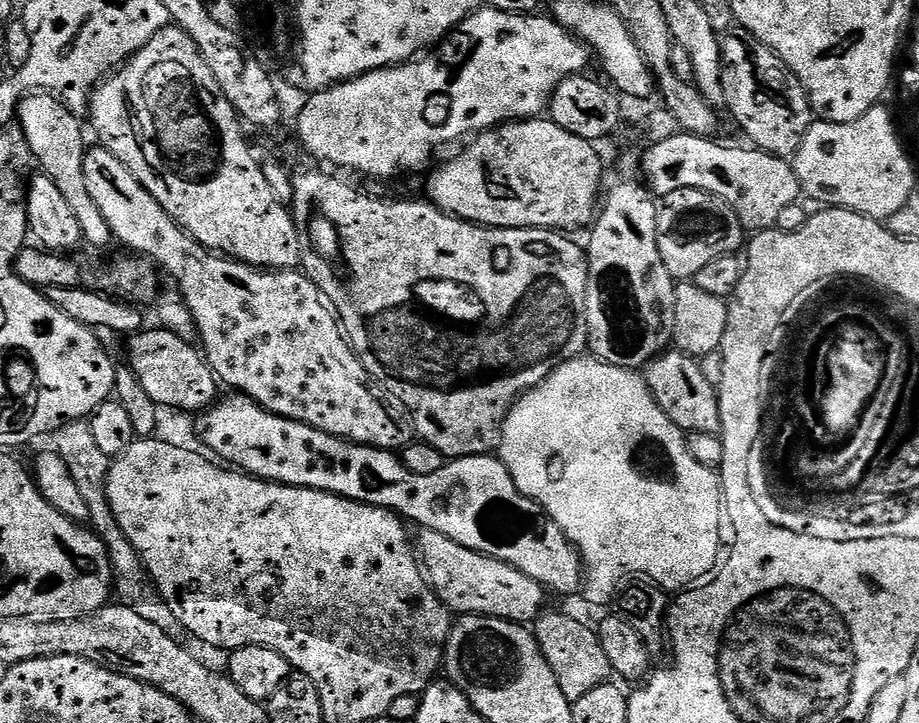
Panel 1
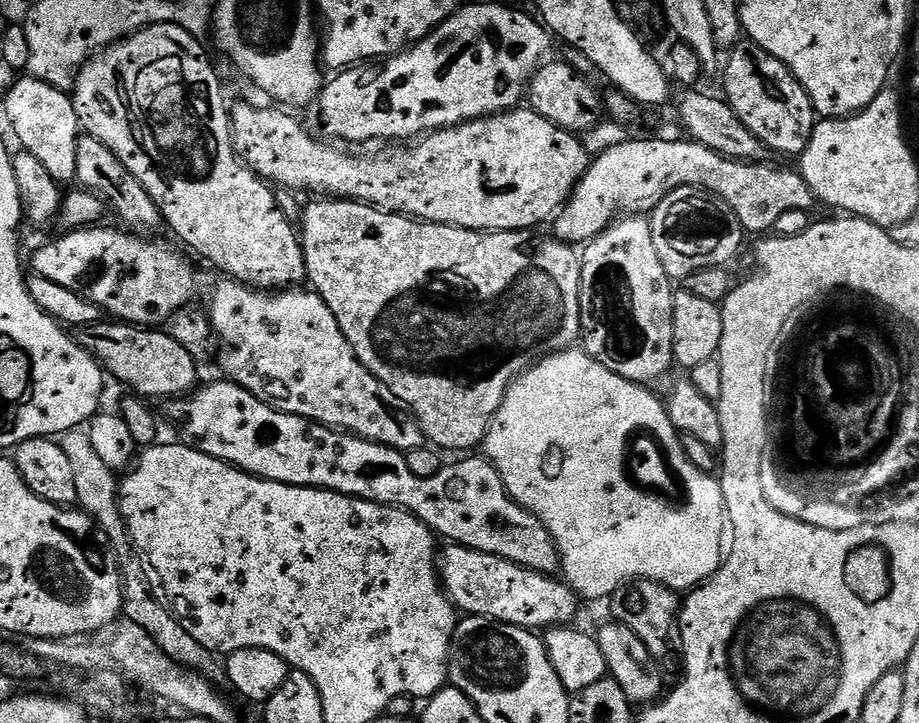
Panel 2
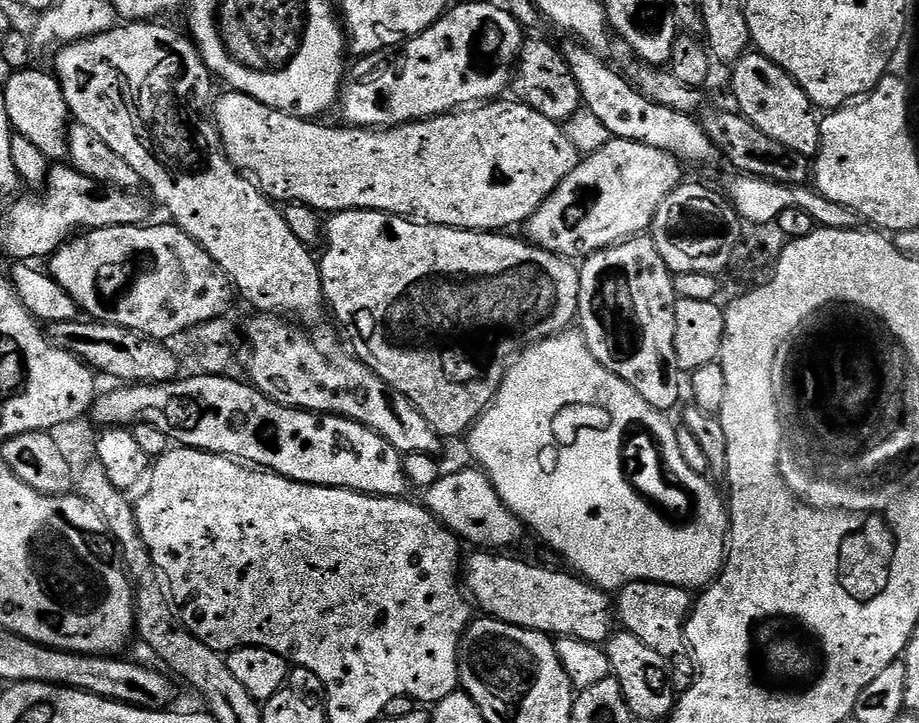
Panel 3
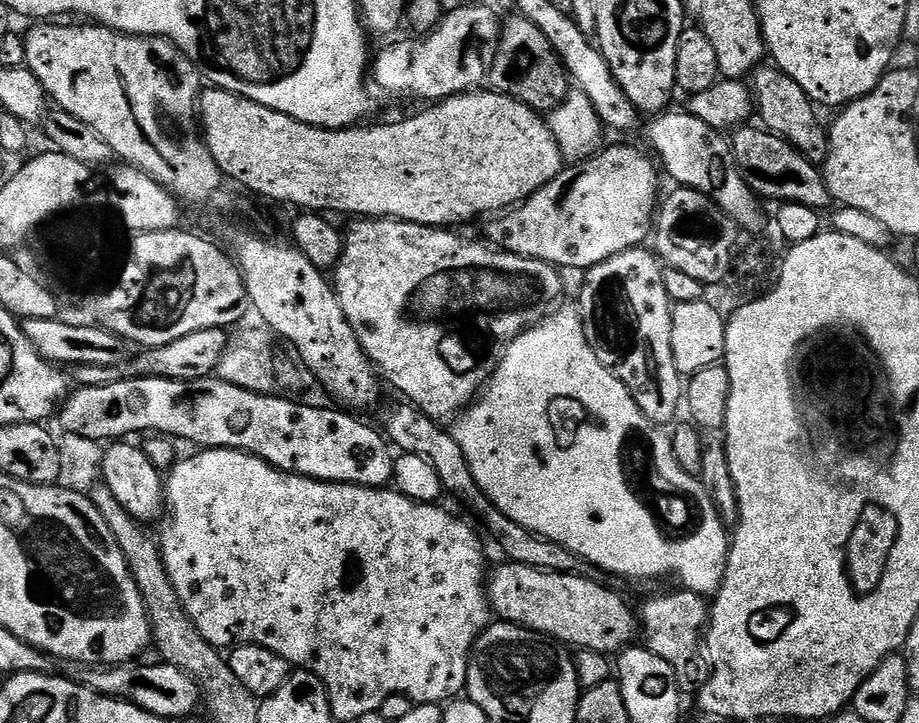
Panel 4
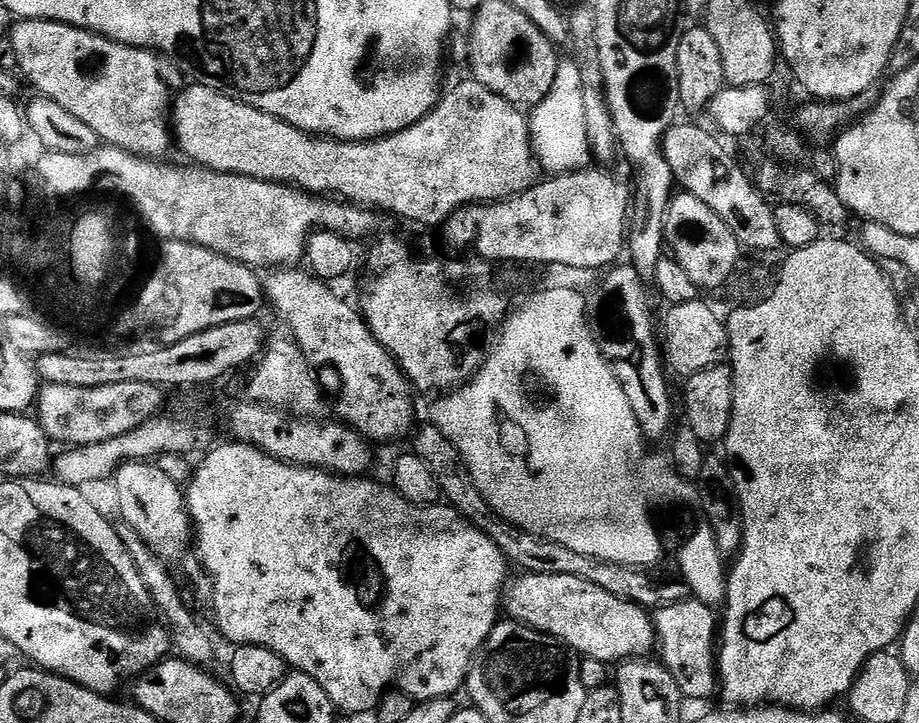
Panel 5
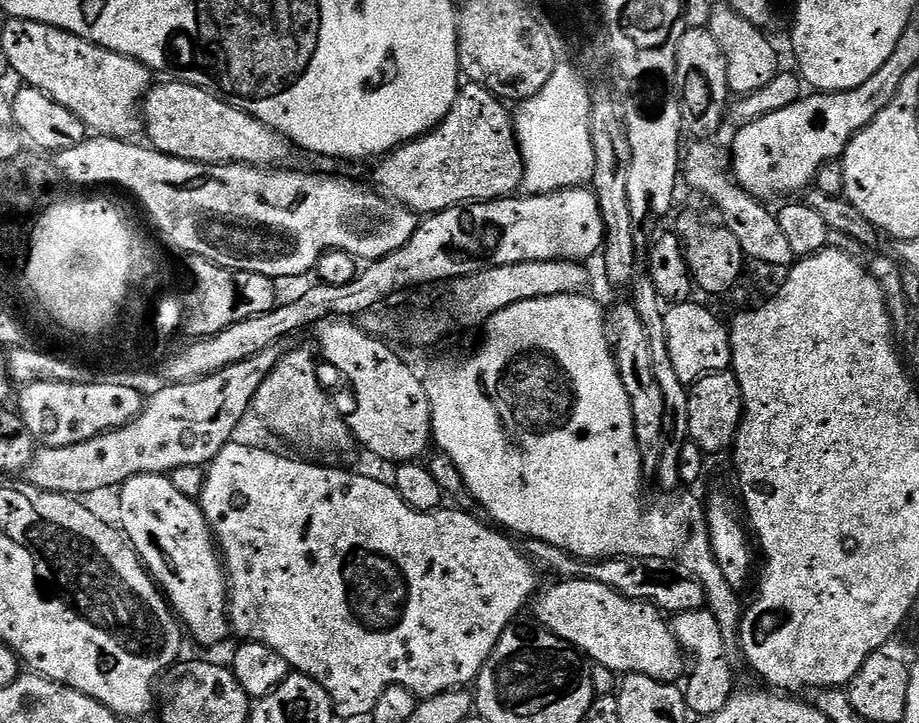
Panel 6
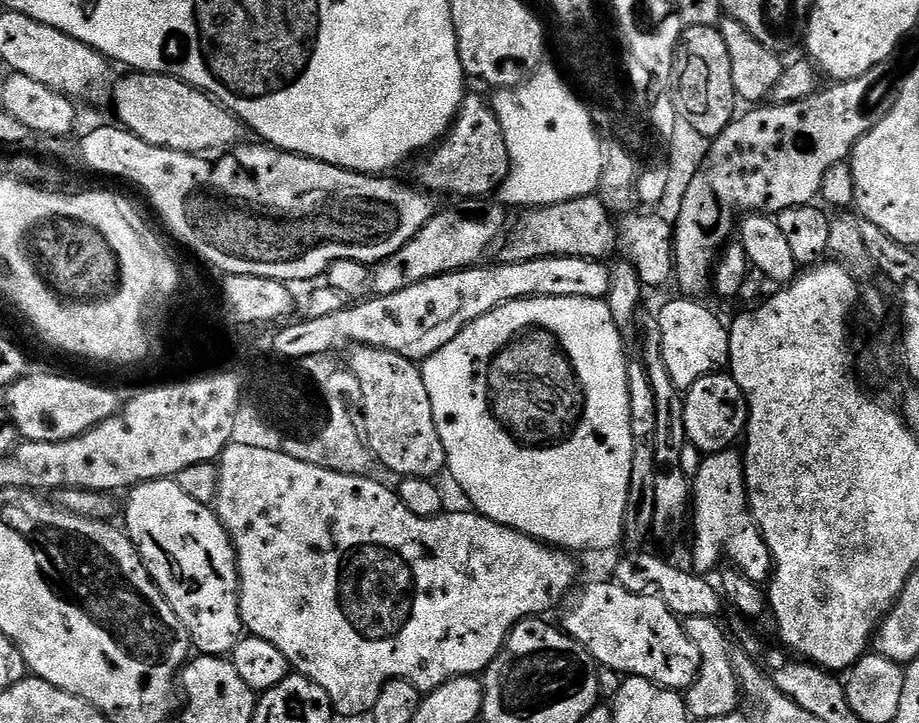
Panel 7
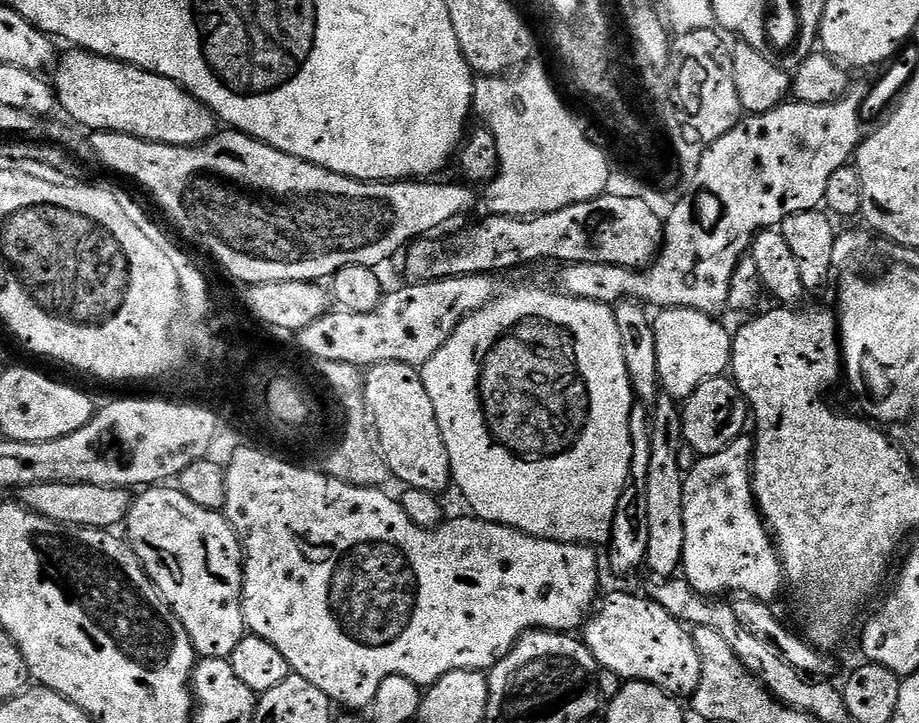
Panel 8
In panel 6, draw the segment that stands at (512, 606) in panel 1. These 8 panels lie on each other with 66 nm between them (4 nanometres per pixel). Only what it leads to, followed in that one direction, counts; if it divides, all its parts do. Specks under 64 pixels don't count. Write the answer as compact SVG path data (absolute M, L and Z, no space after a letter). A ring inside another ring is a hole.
M561 579L552 583L556 584L550 585L545 592L543 589L534 600L537 620L535 623L543 631L553 632L555 636L562 638L577 652L587 657L592 664L601 664L617 674L649 676L665 682L679 681L679 676L685 675L686 653L680 647L676 635L672 633L672 625L666 619L665 613L659 608L655 608L646 600L627 600L622 594L610 590L610 586L602 586L593 580Z

